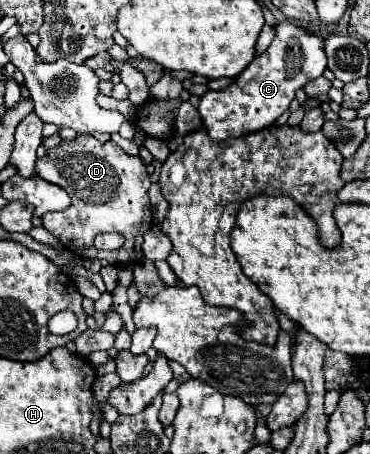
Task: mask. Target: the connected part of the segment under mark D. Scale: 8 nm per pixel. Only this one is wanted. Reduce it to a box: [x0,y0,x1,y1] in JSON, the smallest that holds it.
[37,135,153,265]

